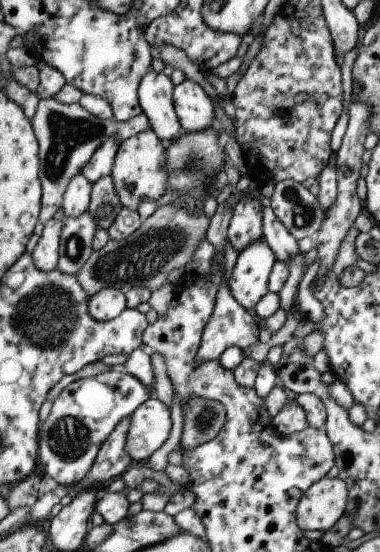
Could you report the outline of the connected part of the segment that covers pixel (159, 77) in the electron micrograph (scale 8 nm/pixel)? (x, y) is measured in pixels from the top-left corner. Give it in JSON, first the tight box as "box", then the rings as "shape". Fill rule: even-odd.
{"box":[137,70,183,144],"shape":[[[152,70],[141,78],[137,90],[141,109],[149,118],[151,129],[164,144],[178,140],[183,131],[174,108],[174,87],[163,72]]]}

